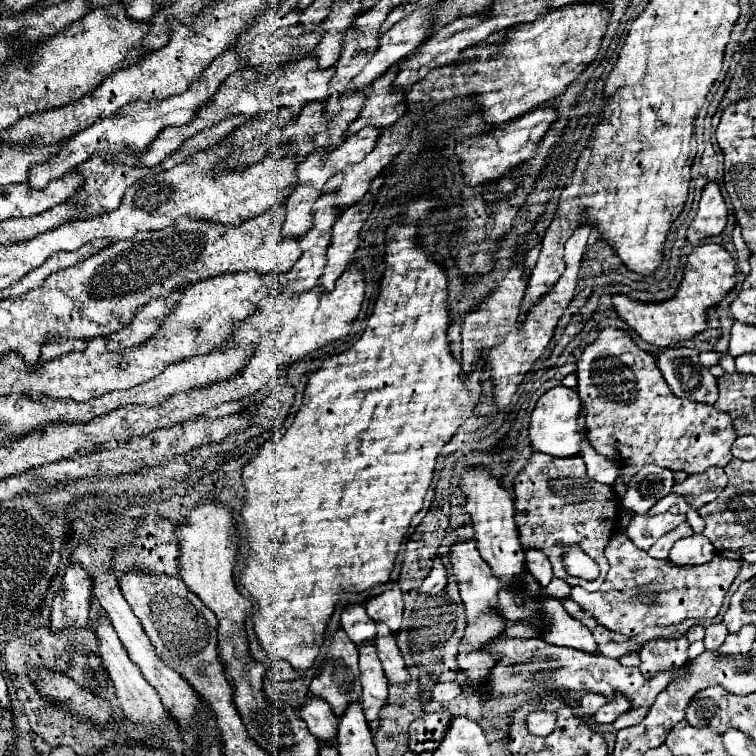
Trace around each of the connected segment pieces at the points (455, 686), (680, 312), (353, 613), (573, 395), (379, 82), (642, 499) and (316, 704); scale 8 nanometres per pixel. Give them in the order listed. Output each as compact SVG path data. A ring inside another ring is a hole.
M453 681L453 683L437 683L435 689L433 689L433 701L447 703L447 701L455 699L461 693L463 693L463 687L457 681Z
M699 245L689 255L683 283L673 299L663 301L663 303L637 303L637 301L629 299L627 295L615 295L613 305L619 313L619 317L643 341L647 341L659 349L675 347L677 343L693 339L695 335L699 335L707 329L707 311L711 307L719 305L737 283L735 267L737 267L735 257L731 257L731 253L727 253L721 245Z
M363 605L347 607L341 615L341 627L355 645L363 645L367 641L373 643L377 637L377 625L367 617Z
M555 387L547 391L539 401L531 417L529 427L529 439L533 443L533 449L539 453L547 453L553 457L577 457L581 453L581 427L577 423L581 413L581 399L575 389L567 387Z
M399 65L391 67L385 75L373 81L365 107L357 121L353 121L347 129L347 135L357 133L359 129L373 125L373 127L391 127L405 111L407 111L407 97L403 91L391 91L391 83L395 81Z
M647 465L631 479L621 503L627 511L647 513L659 499L671 493L671 487L673 471L657 465Z
M309 697L301 707L301 717L307 723L309 731L319 741L327 741L327 745L335 745L335 729L339 725L339 719L323 699Z

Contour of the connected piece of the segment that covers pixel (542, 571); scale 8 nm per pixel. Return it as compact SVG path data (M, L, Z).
M529 549L525 553L525 559L527 559L527 571L537 579L537 583L541 587L547 587L553 579L553 571L551 571L551 563L545 557L545 553L541 553L537 549Z

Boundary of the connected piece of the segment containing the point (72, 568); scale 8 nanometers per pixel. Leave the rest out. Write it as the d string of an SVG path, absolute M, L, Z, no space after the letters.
M69 565L63 577L63 587L53 599L51 629L59 633L65 627L83 629L89 621L91 579L81 565Z

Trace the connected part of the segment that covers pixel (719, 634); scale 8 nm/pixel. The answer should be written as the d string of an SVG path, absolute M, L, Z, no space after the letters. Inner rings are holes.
M719 623L719 625L709 625L709 627L705 629L705 639L703 639L705 647L711 649L711 651L719 649L719 647L725 643L727 633L729 633L729 631L727 631L727 627L725 627L723 623Z

